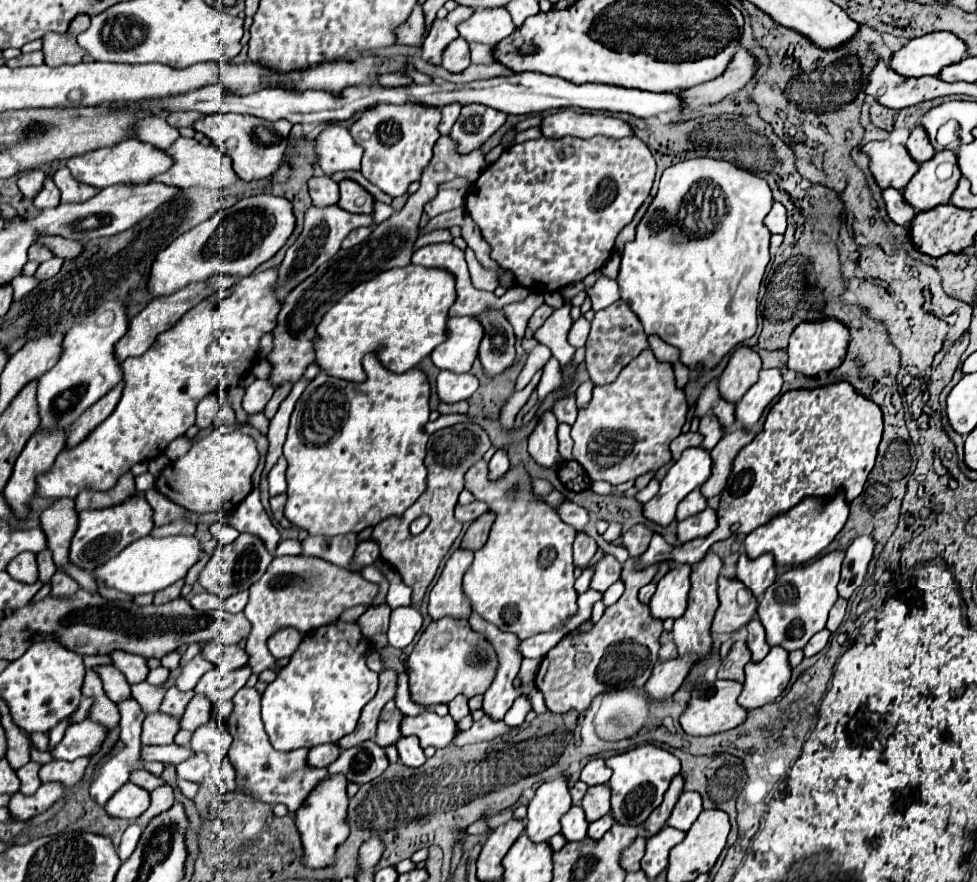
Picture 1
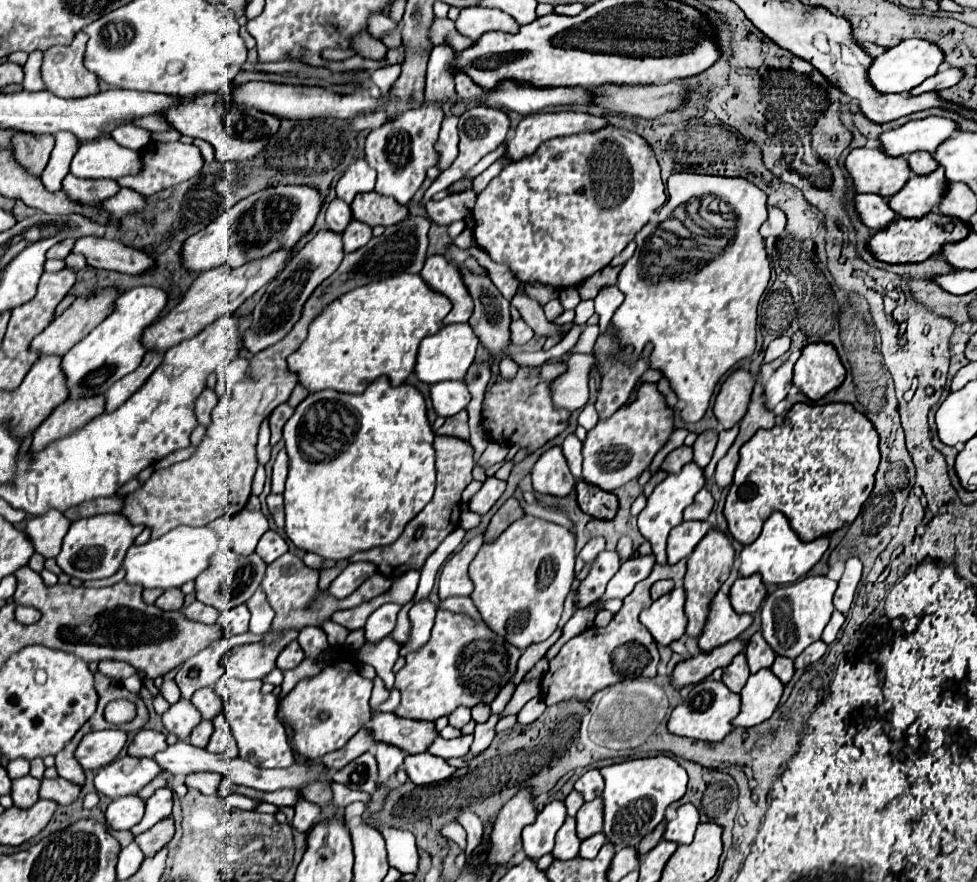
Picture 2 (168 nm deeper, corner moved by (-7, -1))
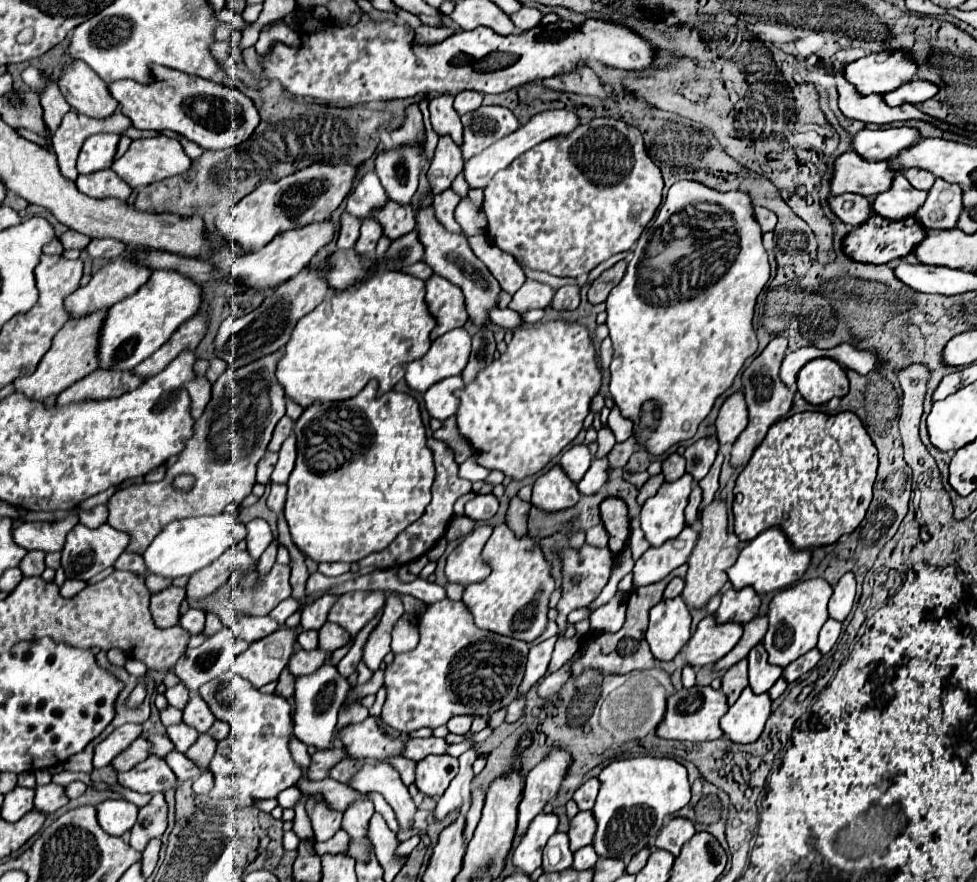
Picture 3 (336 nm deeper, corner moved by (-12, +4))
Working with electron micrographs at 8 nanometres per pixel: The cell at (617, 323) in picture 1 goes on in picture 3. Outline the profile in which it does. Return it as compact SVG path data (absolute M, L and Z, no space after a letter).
M608 426L602 428L598 432L598 452L594 454L594 458L604 458L612 450L614 444L616 444L616 440L614 440L614 434L610 432L610 428Z

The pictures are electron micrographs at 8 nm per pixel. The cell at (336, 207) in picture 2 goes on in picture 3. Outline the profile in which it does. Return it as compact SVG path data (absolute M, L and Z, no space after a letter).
M342 214L342 218L340 218L340 234L338 234L336 246L340 250L352 248L356 244L356 240L358 240L358 234L360 234L358 218L350 218L350 214Z

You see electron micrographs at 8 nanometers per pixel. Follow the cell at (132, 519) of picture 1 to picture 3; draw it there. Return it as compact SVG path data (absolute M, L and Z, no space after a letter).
M82 524L74 526L68 532L66 544L62 548L62 568L66 572L66 578L76 578L76 580L90 580L92 576L96 576L98 572L102 572L104 568L110 568L116 558L124 552L128 542L128 534L122 534L118 530L114 530L112 526L104 524L96 530L86 528Z

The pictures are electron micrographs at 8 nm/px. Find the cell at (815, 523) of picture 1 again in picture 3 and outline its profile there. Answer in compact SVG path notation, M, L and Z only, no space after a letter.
M770 528L770 530L764 530L760 536L756 536L754 540L750 540L740 550L736 564L730 566L726 570L726 574L728 574L728 580L732 582L734 590L742 590L746 586L752 586L758 594L768 594L768 592L788 588L794 582L798 582L808 566L810 566L810 552L808 550L806 552L794 550L780 528Z

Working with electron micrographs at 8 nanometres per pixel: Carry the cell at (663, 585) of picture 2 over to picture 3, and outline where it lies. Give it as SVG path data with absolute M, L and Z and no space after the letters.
M672 578L664 590L664 598L676 598L684 590L684 578Z

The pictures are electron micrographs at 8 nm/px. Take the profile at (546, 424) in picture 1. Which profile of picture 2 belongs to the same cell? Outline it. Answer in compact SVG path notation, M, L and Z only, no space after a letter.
M559 445L547 449L533 467L533 489L545 495L567 495L575 487L575 477L571 475L563 451Z

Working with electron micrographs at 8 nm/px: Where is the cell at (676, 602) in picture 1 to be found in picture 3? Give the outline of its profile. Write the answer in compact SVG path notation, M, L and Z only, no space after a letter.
M682 598L662 600L650 610L646 640L656 660L674 660L680 648L690 640L690 622L692 618Z

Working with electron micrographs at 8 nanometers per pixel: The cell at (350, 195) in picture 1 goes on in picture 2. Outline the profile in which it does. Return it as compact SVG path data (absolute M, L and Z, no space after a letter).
M375 191L359 193L351 203L353 219L363 221L371 227L375 225L393 225L409 215L407 207L397 203L393 197L383 197Z

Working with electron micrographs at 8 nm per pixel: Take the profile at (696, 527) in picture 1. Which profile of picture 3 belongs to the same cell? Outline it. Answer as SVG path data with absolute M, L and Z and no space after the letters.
M684 528L678 538L666 542L664 546L648 548L634 564L634 586L648 586L666 578L674 568L682 566L688 560L696 540L698 532Z

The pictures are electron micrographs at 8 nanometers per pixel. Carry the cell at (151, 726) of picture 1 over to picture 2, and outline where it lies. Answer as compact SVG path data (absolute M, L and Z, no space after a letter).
M141 729L129 745L129 755L133 757L153 757L157 751L167 747L167 739L161 731L155 729Z

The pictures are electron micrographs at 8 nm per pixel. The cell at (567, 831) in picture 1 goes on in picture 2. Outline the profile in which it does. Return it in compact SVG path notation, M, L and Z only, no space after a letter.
M567 817L567 821L563 823L563 827L557 831L555 849L553 849L553 855L557 859L573 859L573 857L579 855L581 839L577 837L575 825L577 825L575 817Z

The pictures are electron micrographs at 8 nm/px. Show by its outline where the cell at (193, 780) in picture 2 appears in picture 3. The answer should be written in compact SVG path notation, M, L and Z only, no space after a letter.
M206 772L194 780L192 788L196 794L208 794L212 790L212 786L214 786L214 776L212 776L212 772Z

